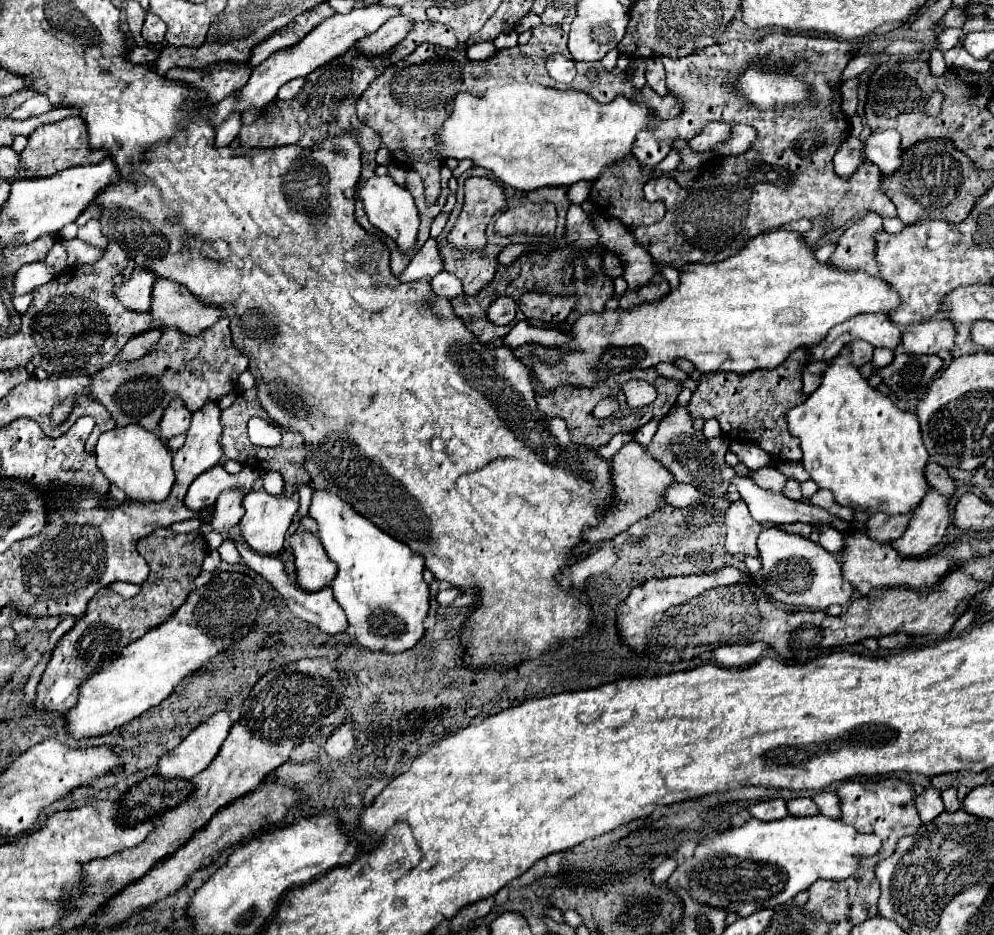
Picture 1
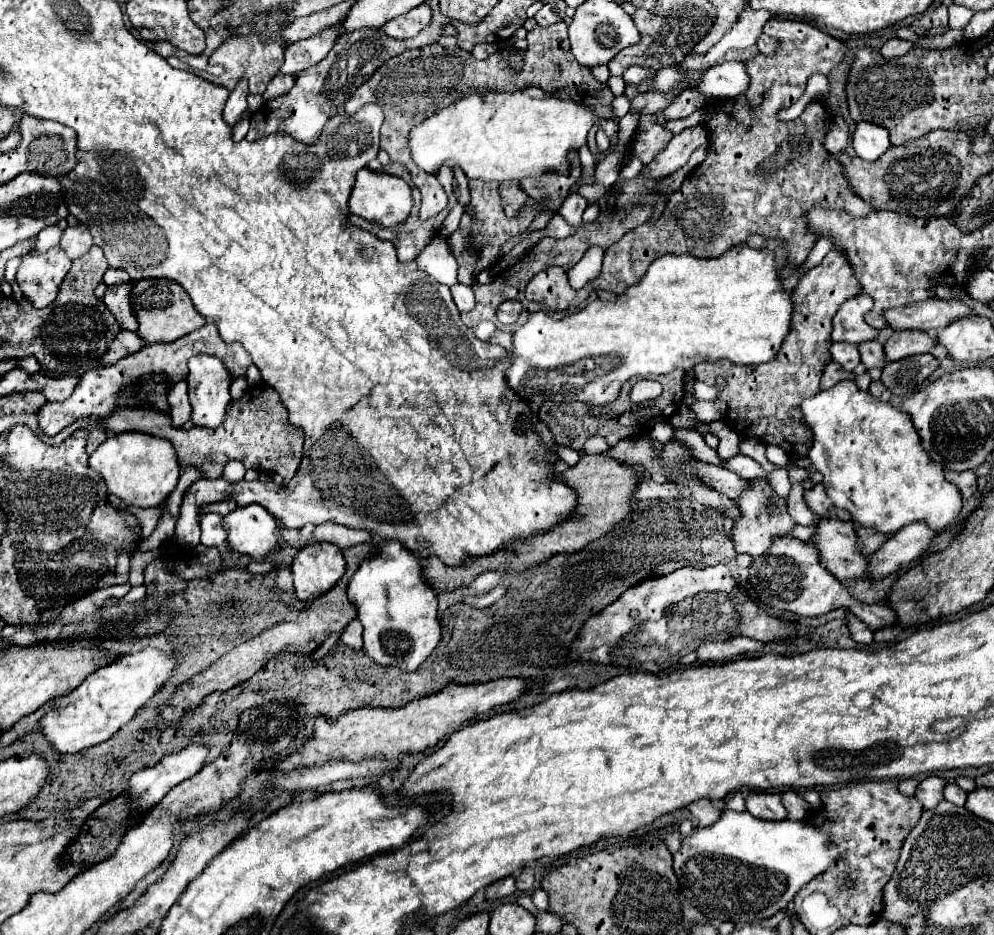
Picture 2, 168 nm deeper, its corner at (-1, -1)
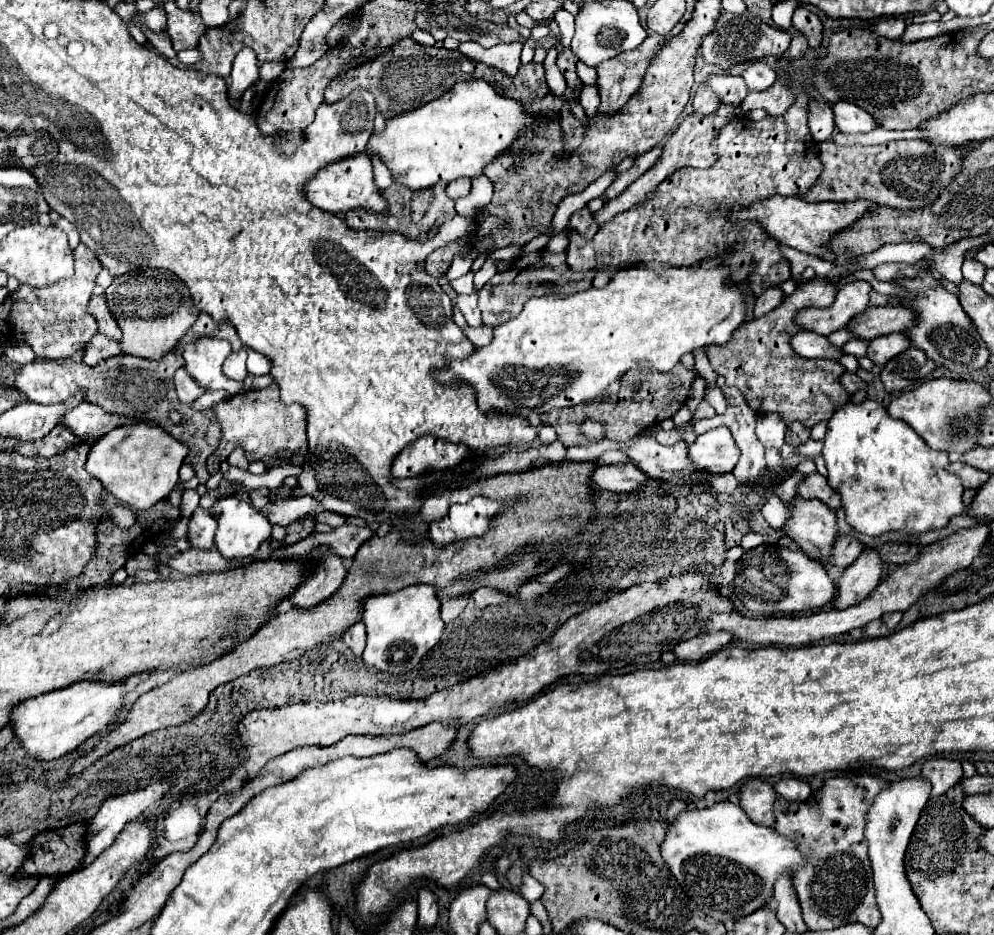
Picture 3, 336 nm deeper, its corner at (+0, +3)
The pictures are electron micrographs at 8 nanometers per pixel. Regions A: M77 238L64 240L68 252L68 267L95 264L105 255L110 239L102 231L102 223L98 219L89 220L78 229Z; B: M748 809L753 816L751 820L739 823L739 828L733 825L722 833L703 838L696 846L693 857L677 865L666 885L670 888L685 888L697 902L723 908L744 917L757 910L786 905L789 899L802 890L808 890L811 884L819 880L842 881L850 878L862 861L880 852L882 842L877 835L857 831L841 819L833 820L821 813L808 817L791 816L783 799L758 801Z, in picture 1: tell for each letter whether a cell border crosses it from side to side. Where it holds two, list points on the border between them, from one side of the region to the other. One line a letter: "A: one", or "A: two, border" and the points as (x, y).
A: two, border (77, 237), (79, 240), (105, 249)
B: two, border (790, 815), (769, 821), (753, 818)

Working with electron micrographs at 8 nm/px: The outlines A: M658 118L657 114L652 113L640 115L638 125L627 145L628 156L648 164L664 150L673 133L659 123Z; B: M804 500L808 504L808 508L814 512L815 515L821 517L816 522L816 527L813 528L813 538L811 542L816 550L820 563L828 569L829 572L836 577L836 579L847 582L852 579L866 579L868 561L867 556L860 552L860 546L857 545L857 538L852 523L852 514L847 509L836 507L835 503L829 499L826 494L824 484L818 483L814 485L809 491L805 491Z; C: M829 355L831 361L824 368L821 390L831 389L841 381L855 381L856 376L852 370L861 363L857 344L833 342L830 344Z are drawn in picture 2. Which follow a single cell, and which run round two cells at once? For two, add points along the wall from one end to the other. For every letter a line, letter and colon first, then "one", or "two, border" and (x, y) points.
A: one
B: two, border (821, 518), (834, 517), (851, 521)
C: two, border (831, 361), (837, 362), (851, 372)

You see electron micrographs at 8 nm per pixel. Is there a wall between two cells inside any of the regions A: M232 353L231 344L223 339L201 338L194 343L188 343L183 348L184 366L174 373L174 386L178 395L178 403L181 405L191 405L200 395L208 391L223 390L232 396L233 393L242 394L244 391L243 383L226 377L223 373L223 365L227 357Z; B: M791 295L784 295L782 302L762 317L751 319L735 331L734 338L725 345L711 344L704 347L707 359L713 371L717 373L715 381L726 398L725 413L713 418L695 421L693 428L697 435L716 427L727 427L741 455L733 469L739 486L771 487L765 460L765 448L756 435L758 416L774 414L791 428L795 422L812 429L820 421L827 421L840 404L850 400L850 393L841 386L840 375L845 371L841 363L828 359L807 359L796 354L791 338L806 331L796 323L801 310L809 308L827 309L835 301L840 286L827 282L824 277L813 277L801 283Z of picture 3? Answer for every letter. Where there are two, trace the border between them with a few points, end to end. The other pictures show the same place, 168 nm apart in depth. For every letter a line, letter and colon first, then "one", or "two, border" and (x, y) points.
A: two, border (184, 366), (186, 372), (204, 391)
B: two, border (717, 376), (720, 374), (729, 386), (735, 387), (757, 416)

